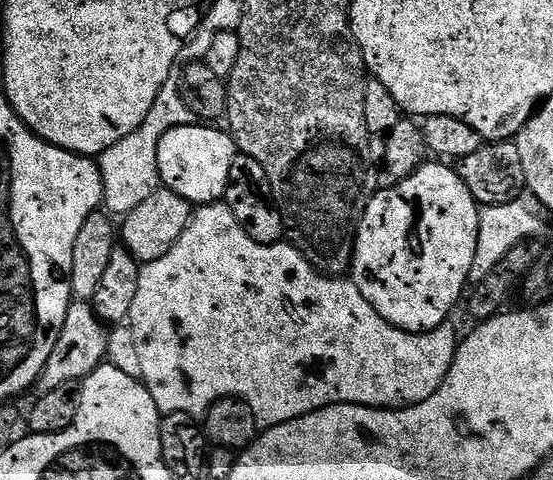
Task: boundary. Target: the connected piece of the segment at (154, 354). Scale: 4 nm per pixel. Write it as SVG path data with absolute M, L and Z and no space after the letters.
M218 209L195 210L191 214L189 225L176 241L176 245L172 245L172 249L168 249L164 257L142 267L140 289L136 289L136 297L132 300L128 326L132 338L136 340L140 378L148 389L148 393L152 393L152 401L156 401L162 415L184 413L202 417L217 399L242 399L252 409L255 421L263 428L268 428L299 419L308 413L337 403L401 411L404 407L420 405L420 401L428 401L428 397L432 397L432 393L440 389L444 377L448 377L448 369L452 369L452 361L456 357L460 342L460 335L457 335L450 325L443 325L424 333L401 331L400 328L393 327L391 323L384 321L384 317L380 317L380 313L376 313L376 309L368 305L368 301L362 296L358 286L349 278L322 274L288 241L280 243L252 241L252 237L248 237L248 233L240 229L236 217L232 217L230 211L214 210Z

